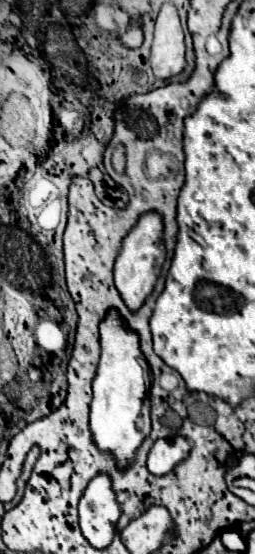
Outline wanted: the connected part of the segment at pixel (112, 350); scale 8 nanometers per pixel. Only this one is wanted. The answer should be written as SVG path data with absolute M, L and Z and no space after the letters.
M109 310L101 328L101 360L97 376L93 380L93 402L89 426L93 442L101 452L107 452L115 458L119 470L127 470L141 442L151 432L149 418L149 400L147 400L147 380L143 370L143 354L139 350L139 338L135 332L129 332L123 324L123 318L117 310Z

